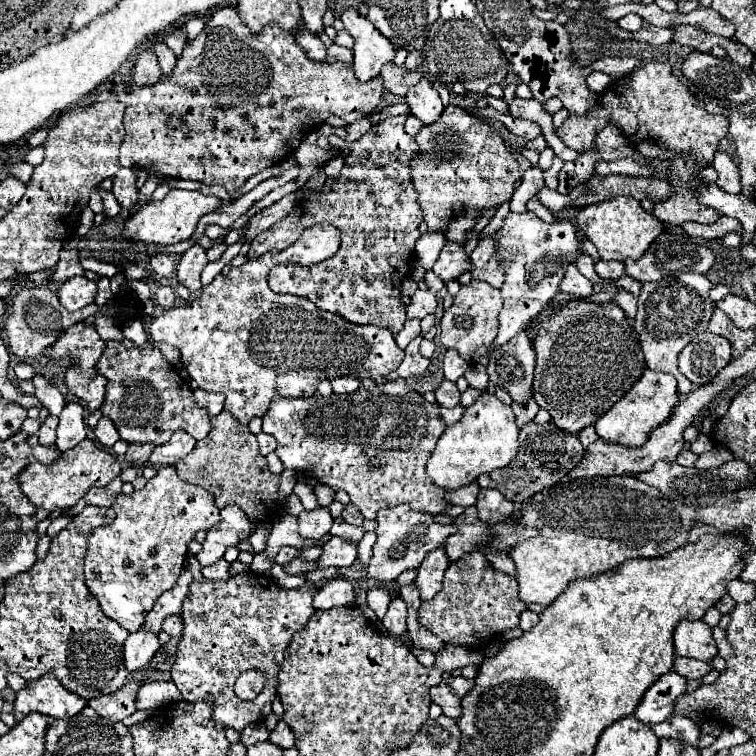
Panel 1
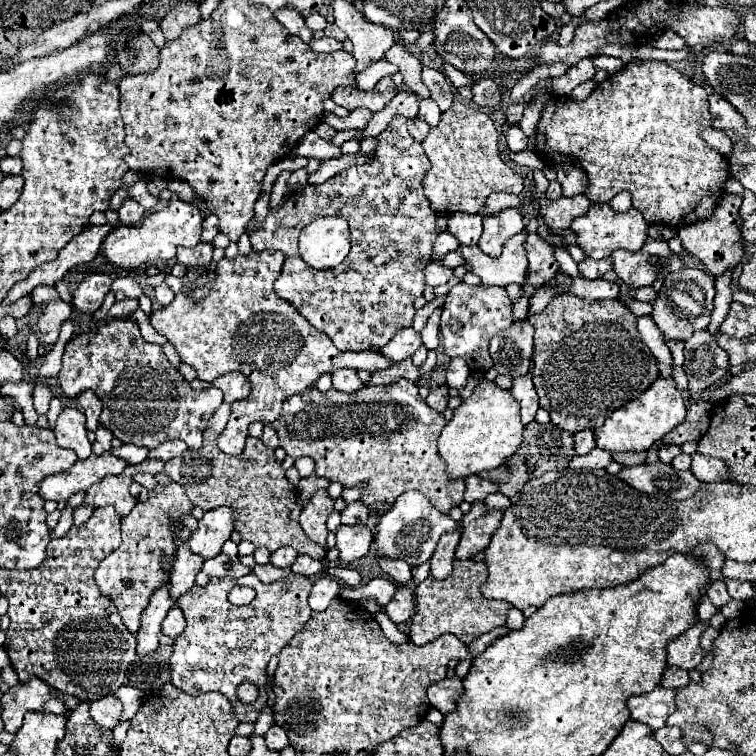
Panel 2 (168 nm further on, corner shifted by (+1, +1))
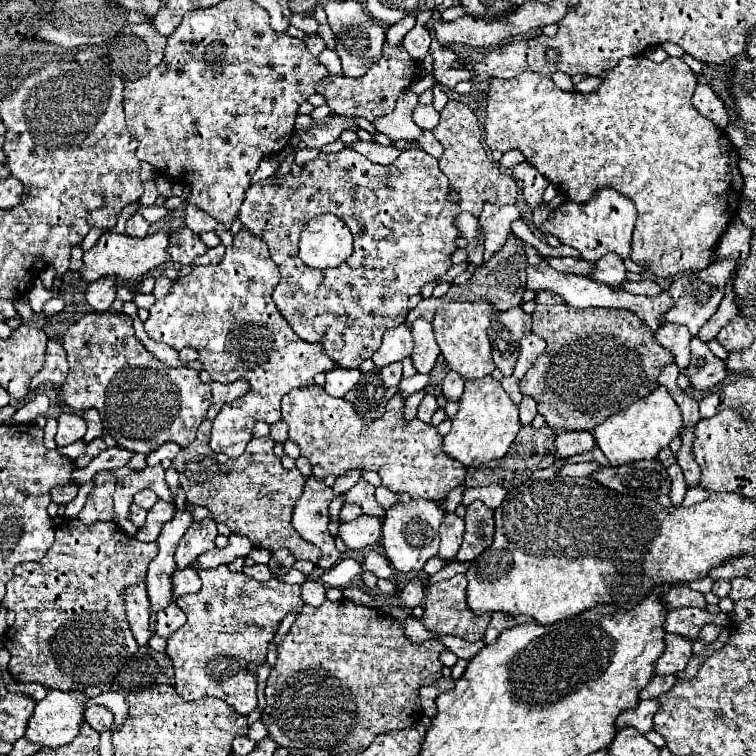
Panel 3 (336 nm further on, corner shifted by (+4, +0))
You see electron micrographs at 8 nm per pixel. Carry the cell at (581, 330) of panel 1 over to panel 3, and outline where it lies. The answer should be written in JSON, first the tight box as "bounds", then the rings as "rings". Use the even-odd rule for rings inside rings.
{"bounds":[520,291,674,431],"rings":[[[540,291],[536,293],[536,311],[532,315],[532,333],[546,341],[546,351],[536,357],[534,365],[520,381],[522,395],[532,397],[538,403],[538,413],[544,415],[546,425],[558,431],[592,431],[606,417],[626,409],[634,401],[650,395],[658,387],[660,369],[674,361],[672,353],[658,345],[652,331],[642,325],[634,313],[626,309],[574,309],[560,303],[556,293]]]}

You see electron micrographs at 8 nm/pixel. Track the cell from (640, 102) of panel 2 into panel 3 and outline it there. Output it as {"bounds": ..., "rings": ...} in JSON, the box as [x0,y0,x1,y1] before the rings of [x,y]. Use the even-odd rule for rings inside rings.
{"bounds":[484,57,744,277],"rings":[[[624,57],[602,81],[602,85],[588,95],[582,93],[566,93],[562,89],[558,89],[554,85],[554,81],[548,75],[538,75],[538,73],[520,73],[514,79],[492,79],[490,89],[488,89],[488,111],[486,111],[486,121],[484,121],[484,133],[486,133],[486,143],[490,149],[496,151],[508,151],[508,149],[520,149],[526,157],[526,161],[536,167],[550,183],[554,183],[558,189],[564,189],[564,193],[576,201],[576,203],[584,203],[588,201],[590,195],[594,195],[598,189],[614,189],[626,197],[630,197],[638,209],[638,221],[636,221],[636,229],[632,235],[632,259],[636,263],[646,265],[650,271],[654,271],[660,277],[670,277],[676,273],[684,273],[688,269],[700,271],[710,263],[710,255],[714,245],[718,243],[718,239],[722,237],[722,233],[726,231],[728,223],[732,221],[732,217],[736,215],[738,209],[738,197],[744,191],[744,181],[742,175],[738,171],[738,153],[734,149],[734,145],[726,139],[726,135],[716,129],[708,119],[704,119],[694,107],[692,107],[692,93],[698,85],[698,77],[694,75],[694,71],[682,61],[682,59],[674,59],[668,57],[662,63],[654,63],[650,59],[640,59],[640,57]]]}

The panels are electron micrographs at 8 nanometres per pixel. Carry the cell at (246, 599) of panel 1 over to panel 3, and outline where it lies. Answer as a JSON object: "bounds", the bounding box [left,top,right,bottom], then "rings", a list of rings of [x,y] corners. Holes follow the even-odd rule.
{"bounds":[166,565,300,715],"rings":[[[226,565],[216,569],[198,569],[202,589],[194,595],[182,595],[176,605],[186,613],[186,623],[168,637],[166,653],[172,659],[176,675],[176,693],[186,701],[218,697],[230,703],[236,713],[248,715],[256,709],[258,667],[264,665],[268,645],[280,621],[288,613],[300,613],[300,585],[290,585],[272,577],[266,583],[234,573]]]}

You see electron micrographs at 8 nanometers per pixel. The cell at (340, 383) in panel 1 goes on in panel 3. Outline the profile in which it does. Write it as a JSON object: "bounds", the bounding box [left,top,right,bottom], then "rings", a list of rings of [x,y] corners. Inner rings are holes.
{"bounds":[324,367,360,397],"rings":[[[336,367],[330,373],[326,373],[326,385],[324,389],[334,395],[334,397],[344,397],[350,389],[354,389],[354,385],[360,379],[360,371],[358,369],[342,369]]]}

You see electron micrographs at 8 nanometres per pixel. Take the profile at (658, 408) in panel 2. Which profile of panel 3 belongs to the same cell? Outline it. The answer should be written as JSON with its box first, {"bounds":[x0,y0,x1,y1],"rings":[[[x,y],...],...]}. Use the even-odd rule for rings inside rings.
{"bounds":[594,385,682,467],"rings":[[[660,385],[658,389],[654,389],[654,393],[650,393],[650,397],[636,401],[628,409],[610,415],[604,423],[600,423],[594,429],[594,439],[596,445],[602,449],[602,453],[608,457],[608,461],[614,467],[618,467],[622,463],[632,463],[640,459],[656,459],[658,451],[666,447],[680,433],[680,427],[682,427],[682,413],[676,401],[670,397],[670,393],[666,393],[666,389],[662,389]]]}

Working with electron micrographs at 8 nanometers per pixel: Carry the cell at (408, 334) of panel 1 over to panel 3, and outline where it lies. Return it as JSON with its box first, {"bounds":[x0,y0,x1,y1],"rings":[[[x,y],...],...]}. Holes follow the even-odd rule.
{"bounds":[372,323,414,367],"rings":[[[402,323],[398,327],[392,327],[390,331],[384,333],[382,345],[380,349],[374,353],[372,361],[376,367],[384,367],[388,363],[394,361],[402,361],[406,357],[412,355],[414,349],[414,339],[412,339],[412,331]]]}

